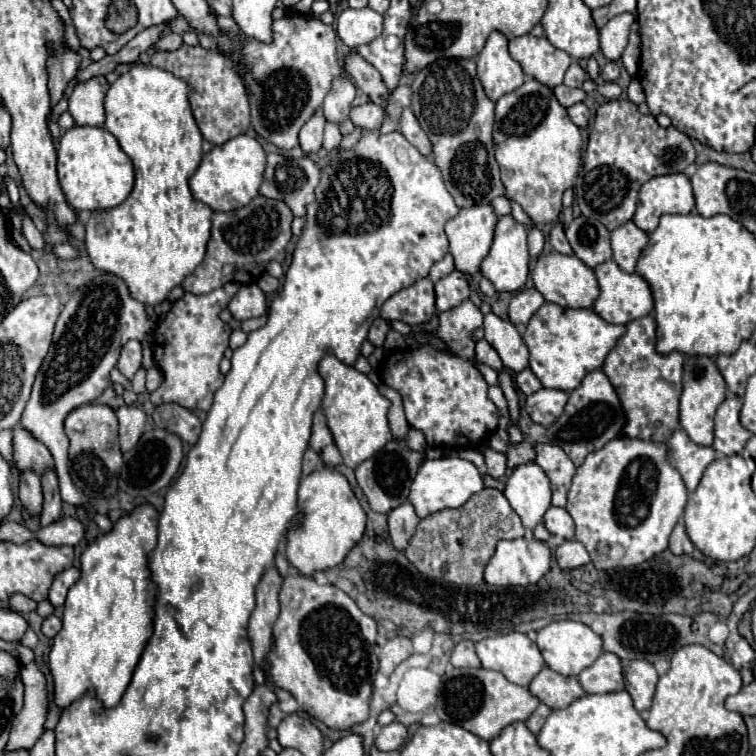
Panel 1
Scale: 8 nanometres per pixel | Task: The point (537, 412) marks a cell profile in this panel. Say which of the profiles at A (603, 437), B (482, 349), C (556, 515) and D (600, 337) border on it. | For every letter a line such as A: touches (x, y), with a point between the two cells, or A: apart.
A: touches (561, 413)
B: apart
C: apart
D: touches (556, 389)

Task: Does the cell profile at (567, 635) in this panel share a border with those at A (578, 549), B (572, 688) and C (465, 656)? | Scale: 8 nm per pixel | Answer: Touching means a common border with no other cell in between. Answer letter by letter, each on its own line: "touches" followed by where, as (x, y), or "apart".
A: apart
B: touches (558, 672)
C: apart

